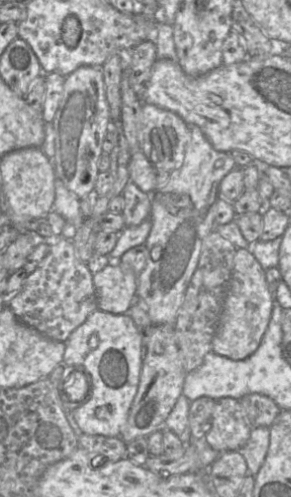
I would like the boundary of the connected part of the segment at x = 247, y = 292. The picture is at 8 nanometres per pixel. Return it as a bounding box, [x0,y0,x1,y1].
[212,249,272,361]

